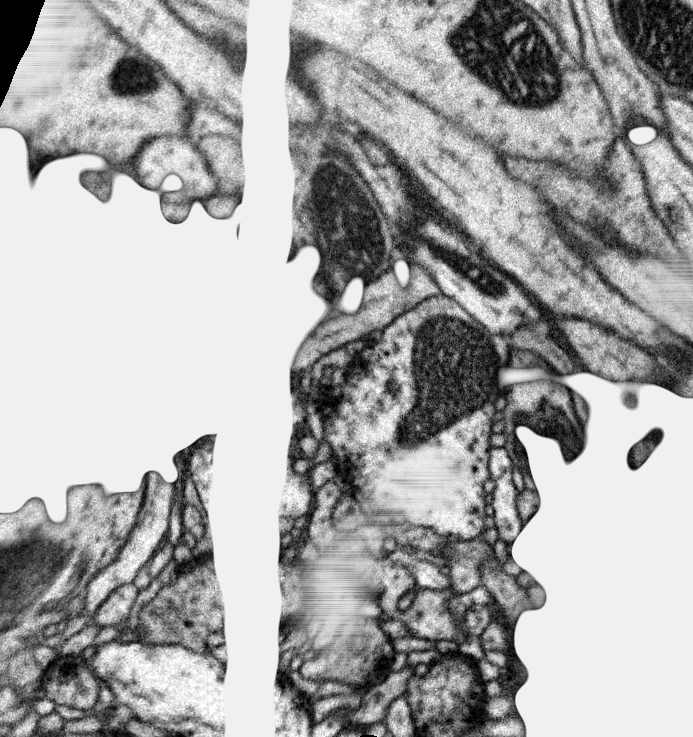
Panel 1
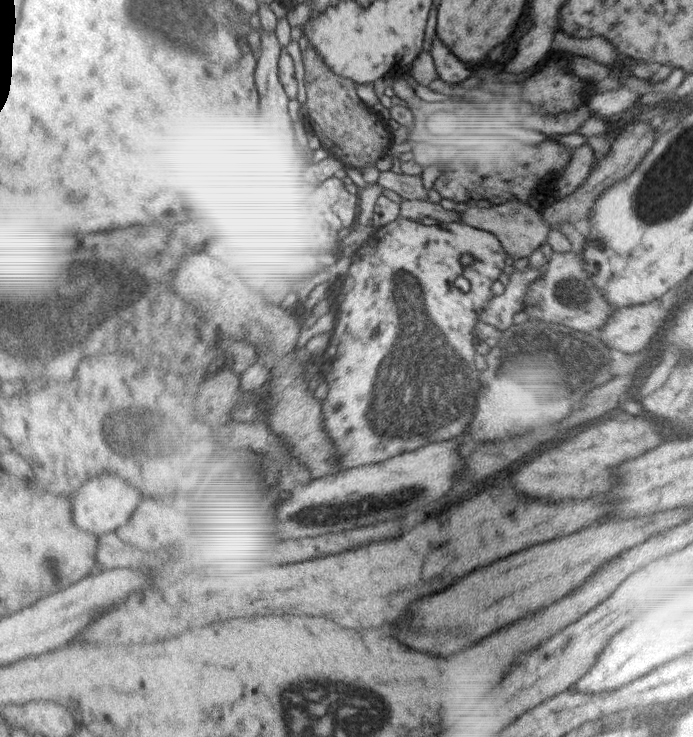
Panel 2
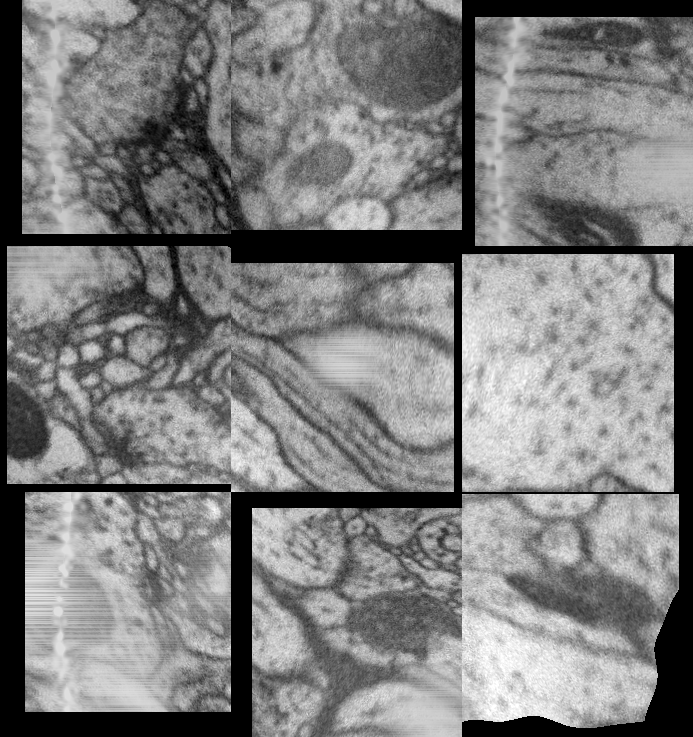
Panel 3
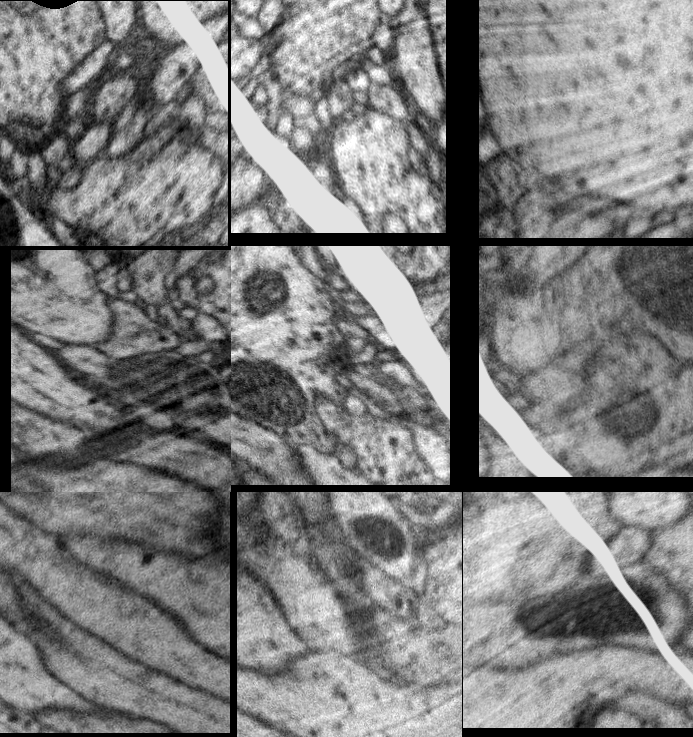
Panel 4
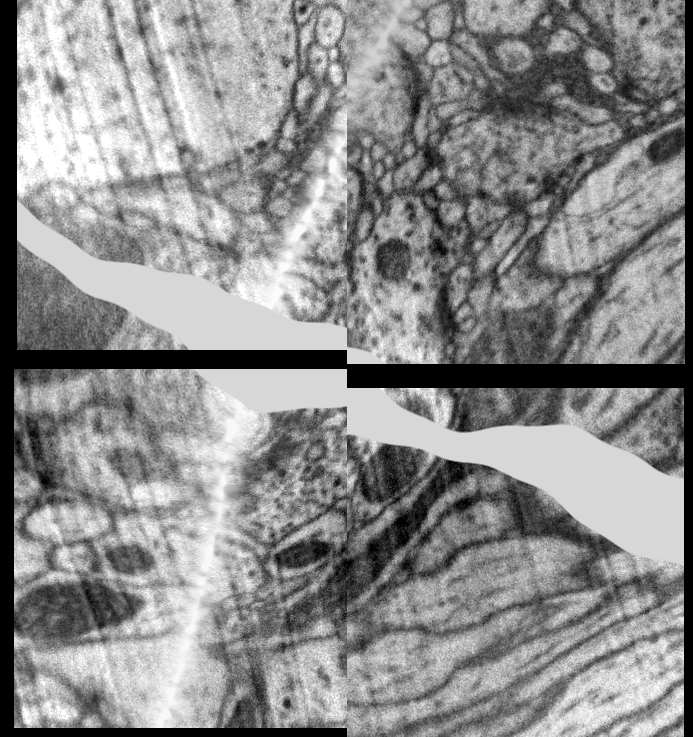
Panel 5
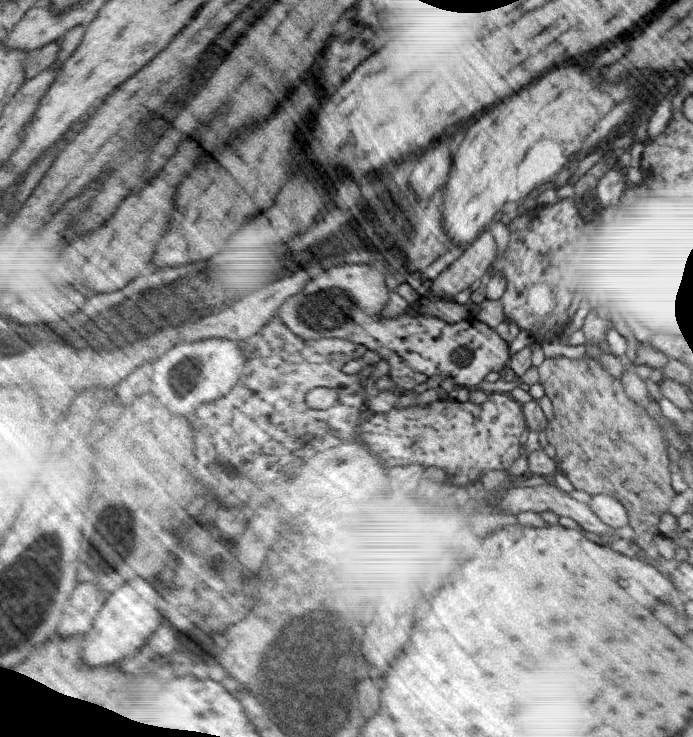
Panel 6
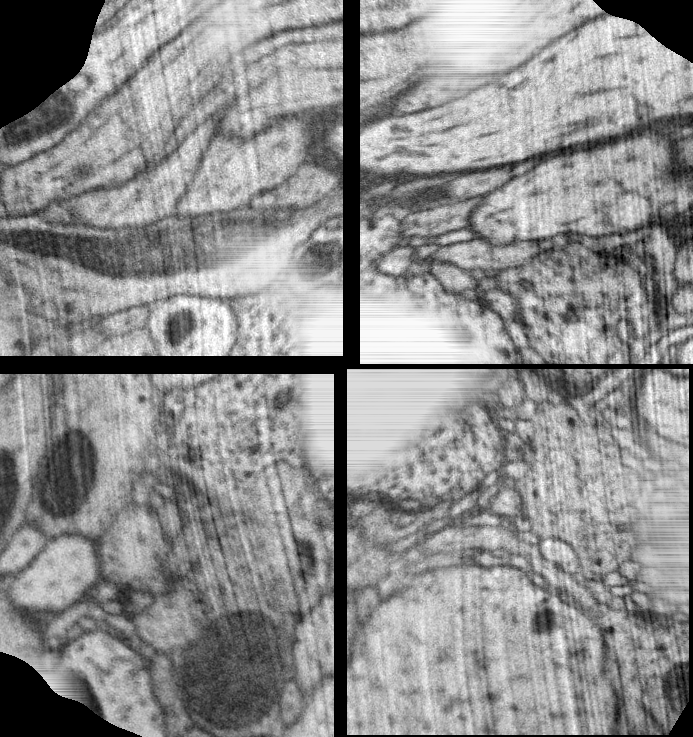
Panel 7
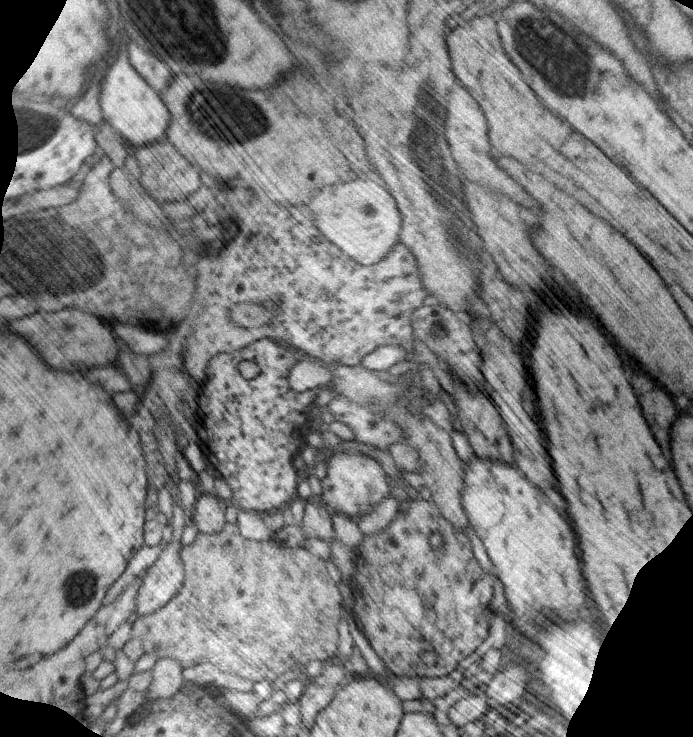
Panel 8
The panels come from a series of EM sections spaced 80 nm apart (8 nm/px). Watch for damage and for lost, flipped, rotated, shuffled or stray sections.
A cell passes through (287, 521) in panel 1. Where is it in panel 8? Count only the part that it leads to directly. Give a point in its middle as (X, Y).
(246, 428)

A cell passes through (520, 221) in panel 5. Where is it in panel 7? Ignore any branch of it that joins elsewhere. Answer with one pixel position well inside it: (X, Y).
(479, 254)

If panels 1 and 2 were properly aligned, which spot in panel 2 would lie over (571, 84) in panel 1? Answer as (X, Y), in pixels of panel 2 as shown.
(403, 728)

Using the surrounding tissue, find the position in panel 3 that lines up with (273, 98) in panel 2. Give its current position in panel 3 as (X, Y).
(230, 77)

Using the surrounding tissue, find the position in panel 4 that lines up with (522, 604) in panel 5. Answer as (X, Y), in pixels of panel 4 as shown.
(129, 548)

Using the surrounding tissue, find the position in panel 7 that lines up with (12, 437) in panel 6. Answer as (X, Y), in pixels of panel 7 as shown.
(4, 325)

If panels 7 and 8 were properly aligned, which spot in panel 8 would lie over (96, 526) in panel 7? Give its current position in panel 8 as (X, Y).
(182, 145)

